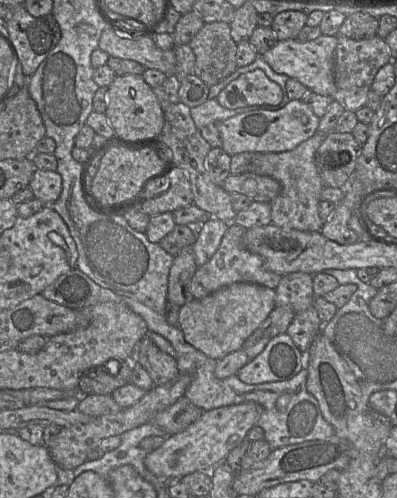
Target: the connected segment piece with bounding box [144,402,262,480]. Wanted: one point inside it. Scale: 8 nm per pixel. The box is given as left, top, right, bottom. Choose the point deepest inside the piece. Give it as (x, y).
(206, 443)

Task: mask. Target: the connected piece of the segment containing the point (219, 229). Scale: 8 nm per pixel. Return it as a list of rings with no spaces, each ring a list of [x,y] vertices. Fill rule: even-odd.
[[[207,217],[197,228],[197,237],[192,245],[197,267],[205,264],[217,251],[229,225],[217,218]]]

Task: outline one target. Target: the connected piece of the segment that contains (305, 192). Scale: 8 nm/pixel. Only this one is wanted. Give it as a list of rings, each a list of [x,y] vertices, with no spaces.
[[[317,131],[312,137],[286,152],[243,152],[231,156],[232,174],[254,173],[268,176],[281,185],[279,195],[270,202],[271,220],[275,226],[300,231],[321,231],[324,221],[319,215],[319,204],[325,185],[318,172],[315,155],[326,135]]]

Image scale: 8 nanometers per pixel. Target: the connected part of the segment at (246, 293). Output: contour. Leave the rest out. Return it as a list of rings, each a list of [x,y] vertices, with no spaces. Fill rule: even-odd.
[[[239,282],[225,286],[201,299],[191,299],[180,307],[178,320],[185,341],[204,355],[220,360],[242,348],[275,307],[275,289]]]

